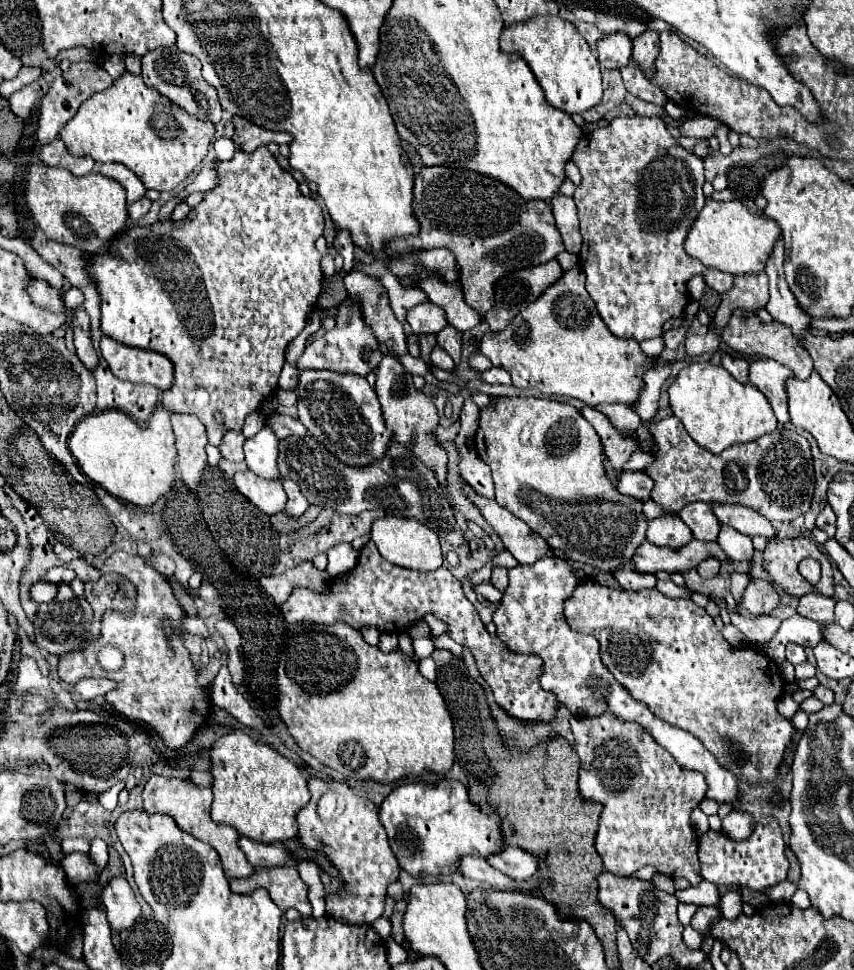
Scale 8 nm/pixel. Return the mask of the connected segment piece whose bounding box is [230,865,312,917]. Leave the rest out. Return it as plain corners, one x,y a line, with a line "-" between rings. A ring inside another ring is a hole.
286,865
286,867
258,869
252,877
232,879
230,883
230,889
234,893
252,893
258,887
268,889
272,901
280,905
282,911
294,907
304,917
312,915
312,907
308,901
308,885
300,879
296,867

